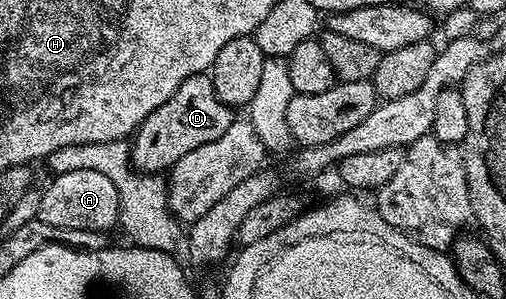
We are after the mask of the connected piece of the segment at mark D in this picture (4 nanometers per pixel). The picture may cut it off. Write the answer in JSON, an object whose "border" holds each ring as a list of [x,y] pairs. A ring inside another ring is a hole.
{"border":[[[210,74],[194,75],[185,81],[165,101],[165,105],[153,109],[149,117],[138,129],[136,129],[133,138],[130,140],[131,165],[140,173],[167,173],[185,153],[193,153],[193,149],[201,145],[209,145],[209,141],[217,141],[225,129],[233,122],[232,108],[217,97],[213,89],[213,81]]]}

